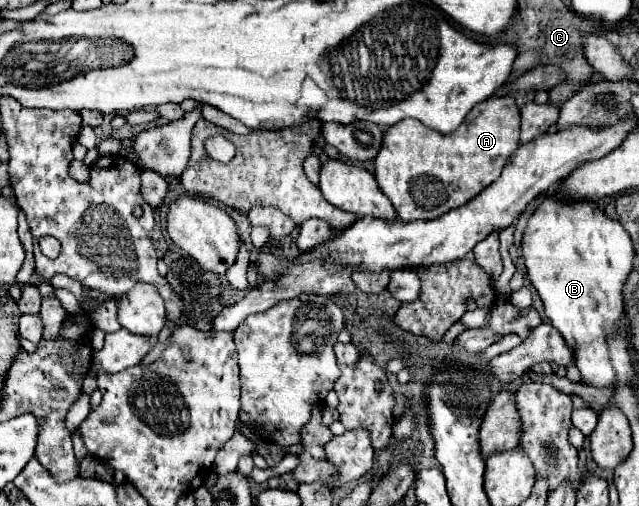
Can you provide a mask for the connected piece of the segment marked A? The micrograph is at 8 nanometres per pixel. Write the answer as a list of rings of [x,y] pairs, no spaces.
[[[490,97],[484,103],[478,103],[466,117],[456,131],[450,135],[440,135],[430,127],[424,127],[416,119],[404,119],[386,129],[380,153],[374,159],[374,175],[382,193],[392,201],[398,217],[402,221],[418,221],[418,219],[438,219],[448,211],[462,207],[464,203],[472,201],[480,195],[490,183],[494,183],[504,165],[508,163],[510,155],[520,147],[520,109],[514,97]]]

